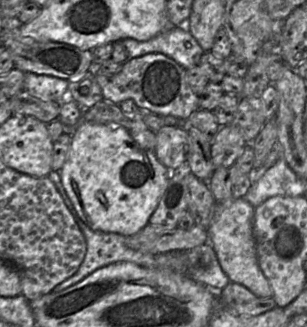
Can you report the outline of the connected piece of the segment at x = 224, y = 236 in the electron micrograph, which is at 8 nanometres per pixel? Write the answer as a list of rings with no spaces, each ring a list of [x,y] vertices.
[[[245,198],[218,202],[207,229],[208,241],[214,249],[219,264],[230,282],[245,286],[258,297],[271,298],[273,290],[258,262],[256,241],[253,232],[254,214],[255,207],[246,201]]]

